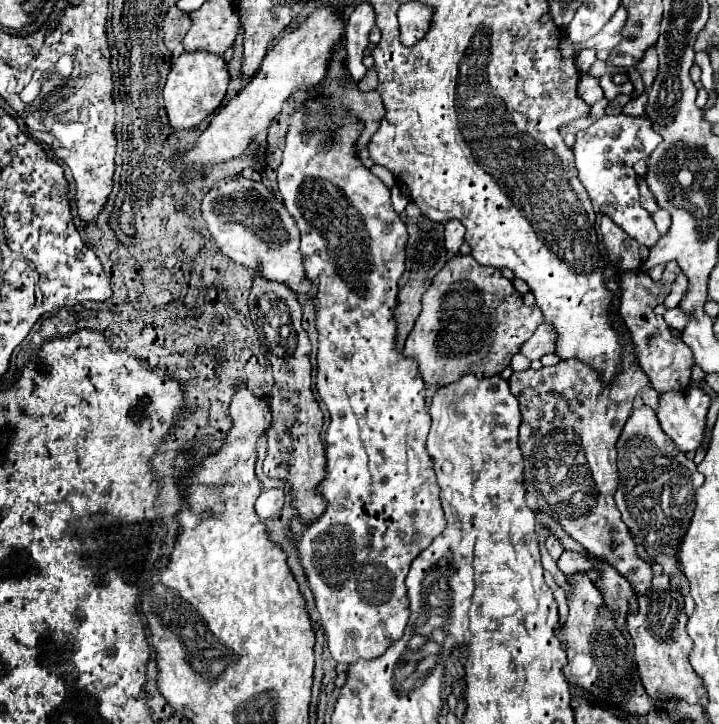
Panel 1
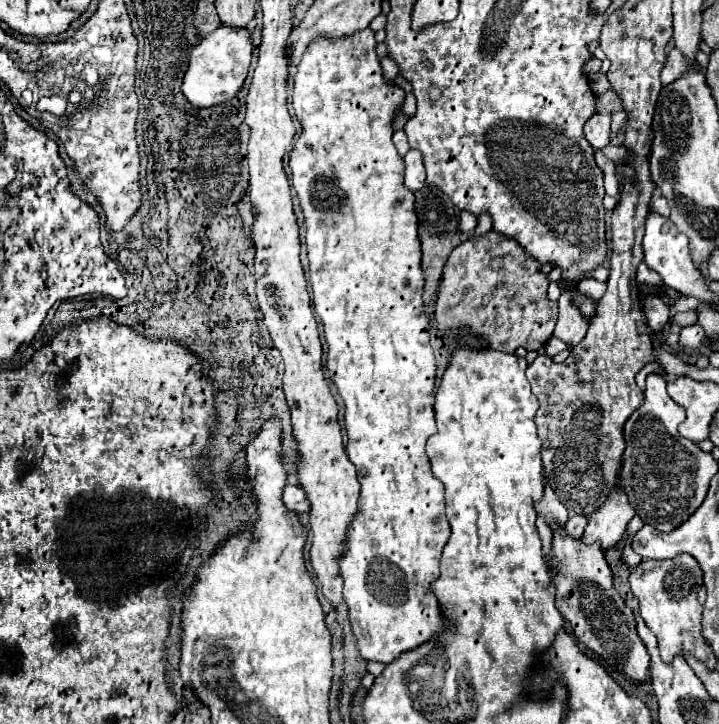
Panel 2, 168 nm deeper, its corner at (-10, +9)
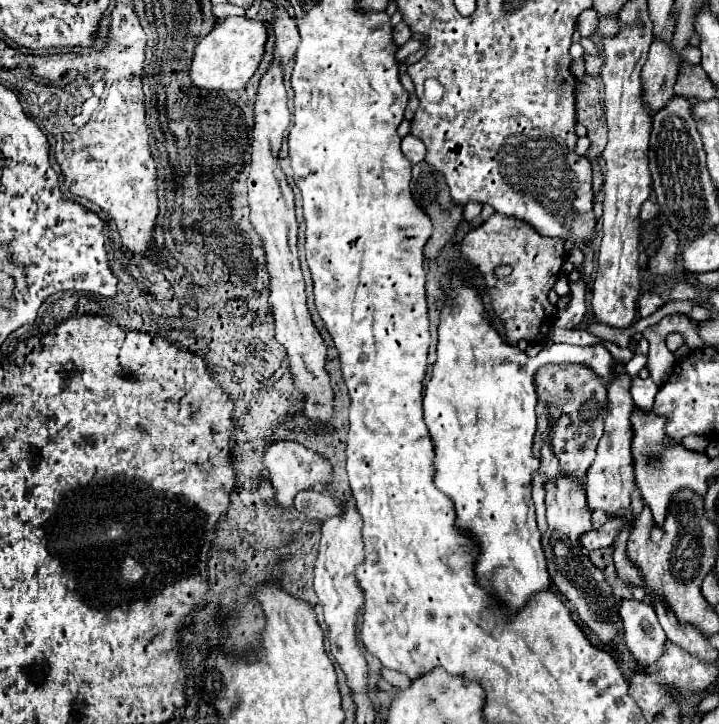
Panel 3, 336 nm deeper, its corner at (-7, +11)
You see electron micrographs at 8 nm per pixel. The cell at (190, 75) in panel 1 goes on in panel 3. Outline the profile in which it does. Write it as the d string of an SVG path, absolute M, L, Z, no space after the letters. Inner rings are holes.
M229 17L199 41L195 47L193 63L189 69L189 79L197 89L205 91L235 91L243 89L247 81L257 71L263 55L263 45L267 41L267 31L261 19Z

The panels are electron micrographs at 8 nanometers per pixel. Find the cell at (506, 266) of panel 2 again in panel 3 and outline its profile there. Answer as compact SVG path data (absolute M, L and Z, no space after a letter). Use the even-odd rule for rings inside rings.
M495 213L483 225L465 235L459 251L461 257L475 265L477 273L485 279L485 291L491 297L493 313L503 323L507 343L517 345L521 339L529 343L541 343L545 337L549 337L559 309L549 303L547 293L555 285L559 269L565 261L565 249L561 241L545 239L527 223ZM501 265L511 265L513 273L499 279L495 269Z

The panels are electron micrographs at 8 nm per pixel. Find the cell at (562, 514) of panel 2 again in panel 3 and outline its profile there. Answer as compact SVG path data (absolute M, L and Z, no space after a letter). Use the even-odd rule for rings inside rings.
M547 439L547 443L541 449L541 465L539 465L539 471L547 475L547 481L555 481L555 477L559 475L559 463L557 463L557 457L549 449L549 439Z

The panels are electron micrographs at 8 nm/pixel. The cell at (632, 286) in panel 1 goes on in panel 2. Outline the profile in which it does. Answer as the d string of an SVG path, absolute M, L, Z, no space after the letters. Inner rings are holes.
M646 297L646 301L644 301L644 313L646 313L646 319L648 319L648 327L654 333L662 335L664 329L666 329L666 323L670 319L668 305L660 297Z

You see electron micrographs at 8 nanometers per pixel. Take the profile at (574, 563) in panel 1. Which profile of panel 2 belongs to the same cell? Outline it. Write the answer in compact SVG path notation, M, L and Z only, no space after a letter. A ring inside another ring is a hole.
M616 483L614 489L608 493L608 499L602 503L602 507L588 517L588 527L582 539L584 543L590 543L592 539L600 541L602 549L614 547L624 537L632 517L634 509L630 507L624 489Z

